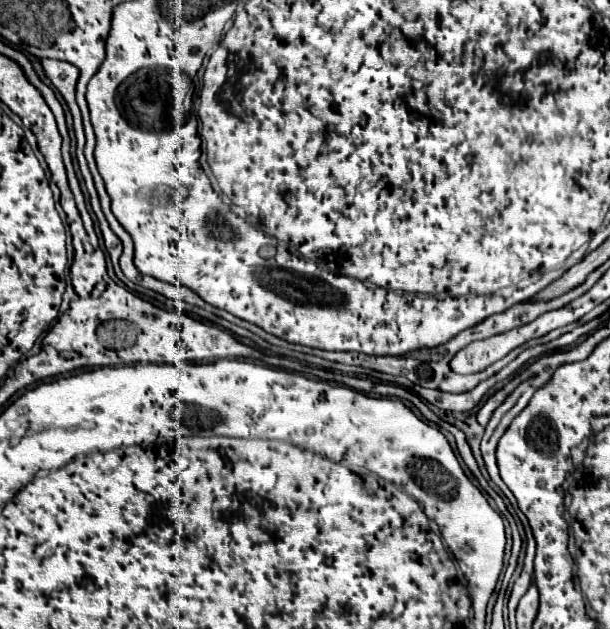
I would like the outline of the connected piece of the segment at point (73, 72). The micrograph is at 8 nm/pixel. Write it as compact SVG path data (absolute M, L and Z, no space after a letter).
M41 59L41 67L45 71L45 75L49 77L49 81L59 89L59 93L63 95L65 103L69 105L69 111L73 115L73 129L75 129L75 137L77 137L77 159L79 159L79 169L81 175L85 179L85 187L87 191L95 191L85 155L83 155L83 147L85 147L85 135L83 135L83 123L81 123L81 113L75 101L75 83L79 77L79 69L67 61L55 61L55 59Z

